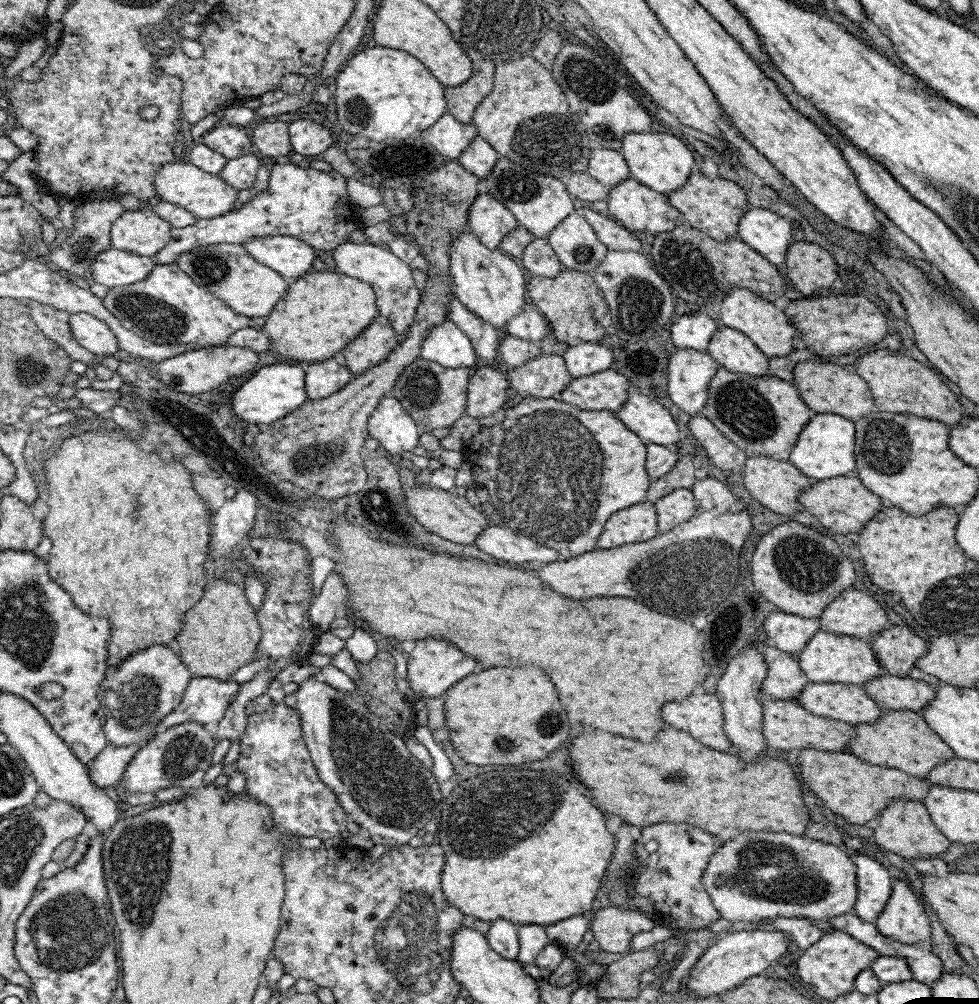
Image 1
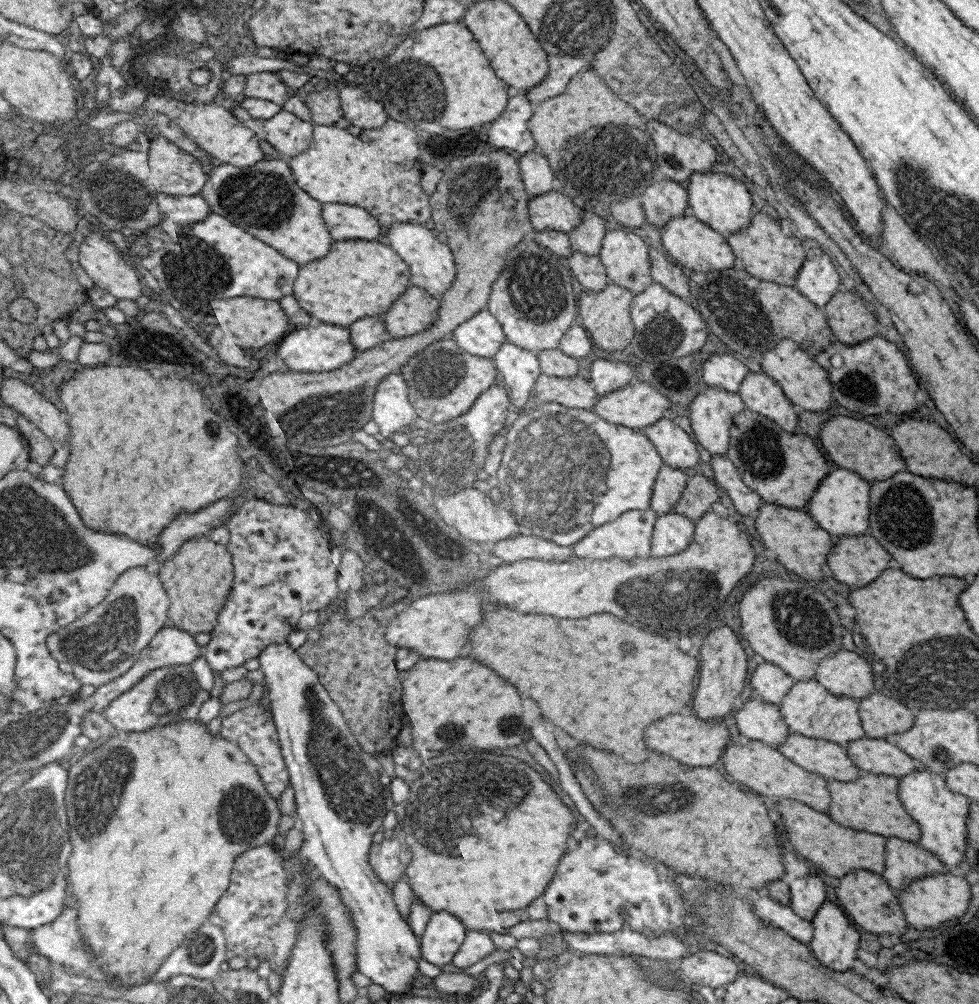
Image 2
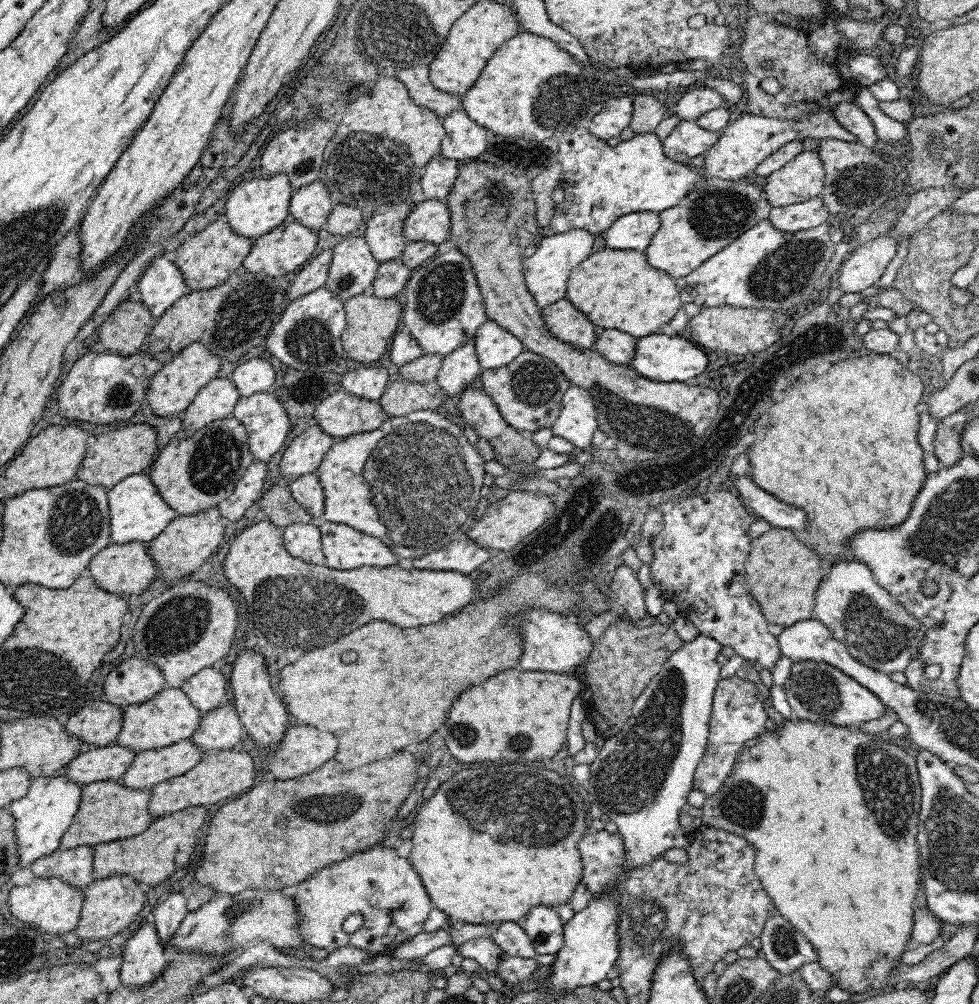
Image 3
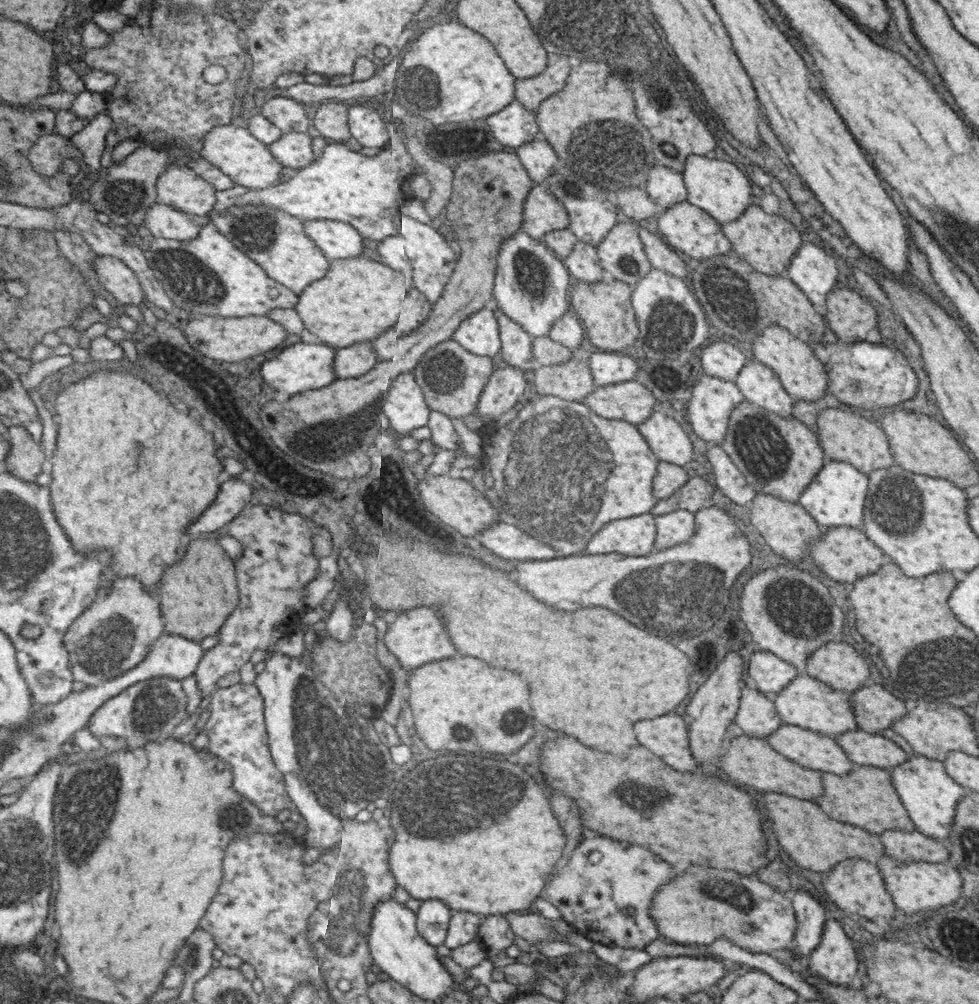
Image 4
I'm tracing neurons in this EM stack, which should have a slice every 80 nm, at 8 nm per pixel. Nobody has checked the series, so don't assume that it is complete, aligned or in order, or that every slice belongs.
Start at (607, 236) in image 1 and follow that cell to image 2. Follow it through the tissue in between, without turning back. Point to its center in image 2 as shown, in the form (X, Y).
(662, 272)

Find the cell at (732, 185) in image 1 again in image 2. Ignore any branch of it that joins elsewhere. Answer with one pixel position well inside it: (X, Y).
(762, 251)

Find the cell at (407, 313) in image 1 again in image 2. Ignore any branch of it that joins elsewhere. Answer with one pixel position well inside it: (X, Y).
(432, 264)

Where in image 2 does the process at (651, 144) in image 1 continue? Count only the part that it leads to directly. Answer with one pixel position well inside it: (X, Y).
(722, 202)

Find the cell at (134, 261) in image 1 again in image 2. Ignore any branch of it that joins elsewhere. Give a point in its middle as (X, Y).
(181, 210)

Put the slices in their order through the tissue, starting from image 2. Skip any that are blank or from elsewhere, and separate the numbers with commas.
2, 3, 4, 1

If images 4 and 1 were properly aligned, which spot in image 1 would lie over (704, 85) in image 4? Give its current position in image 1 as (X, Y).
(634, 67)

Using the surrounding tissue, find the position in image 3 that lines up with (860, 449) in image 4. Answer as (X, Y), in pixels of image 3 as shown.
(119, 460)

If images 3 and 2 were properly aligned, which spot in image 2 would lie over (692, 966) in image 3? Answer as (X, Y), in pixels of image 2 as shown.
(291, 977)

